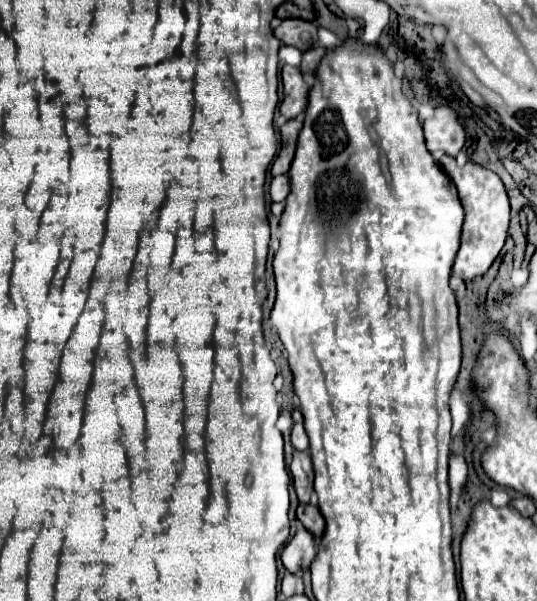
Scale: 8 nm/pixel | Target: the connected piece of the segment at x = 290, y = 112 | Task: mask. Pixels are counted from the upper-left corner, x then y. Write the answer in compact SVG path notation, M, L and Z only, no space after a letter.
M284 65L282 67L282 85L284 85L284 101L280 105L280 113L286 119L294 119L308 105L310 87L304 81L298 67Z

